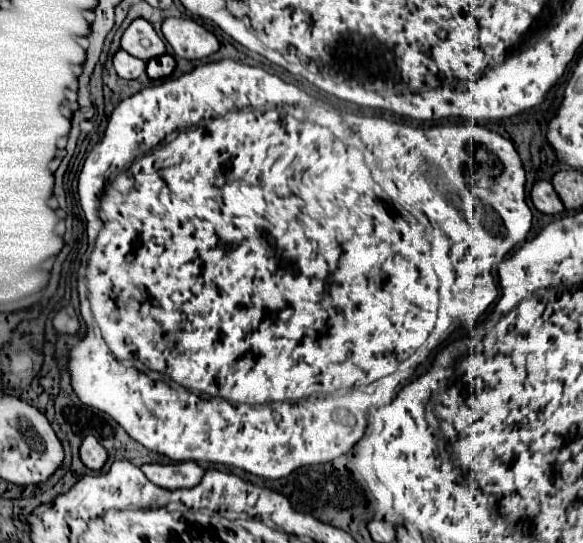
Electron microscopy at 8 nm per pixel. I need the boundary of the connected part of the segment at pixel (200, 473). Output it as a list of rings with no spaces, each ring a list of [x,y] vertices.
[[[170,463],[170,465],[142,465],[144,475],[164,487],[164,489],[188,489],[196,487],[200,483],[200,477],[204,477],[204,469],[196,463]]]

